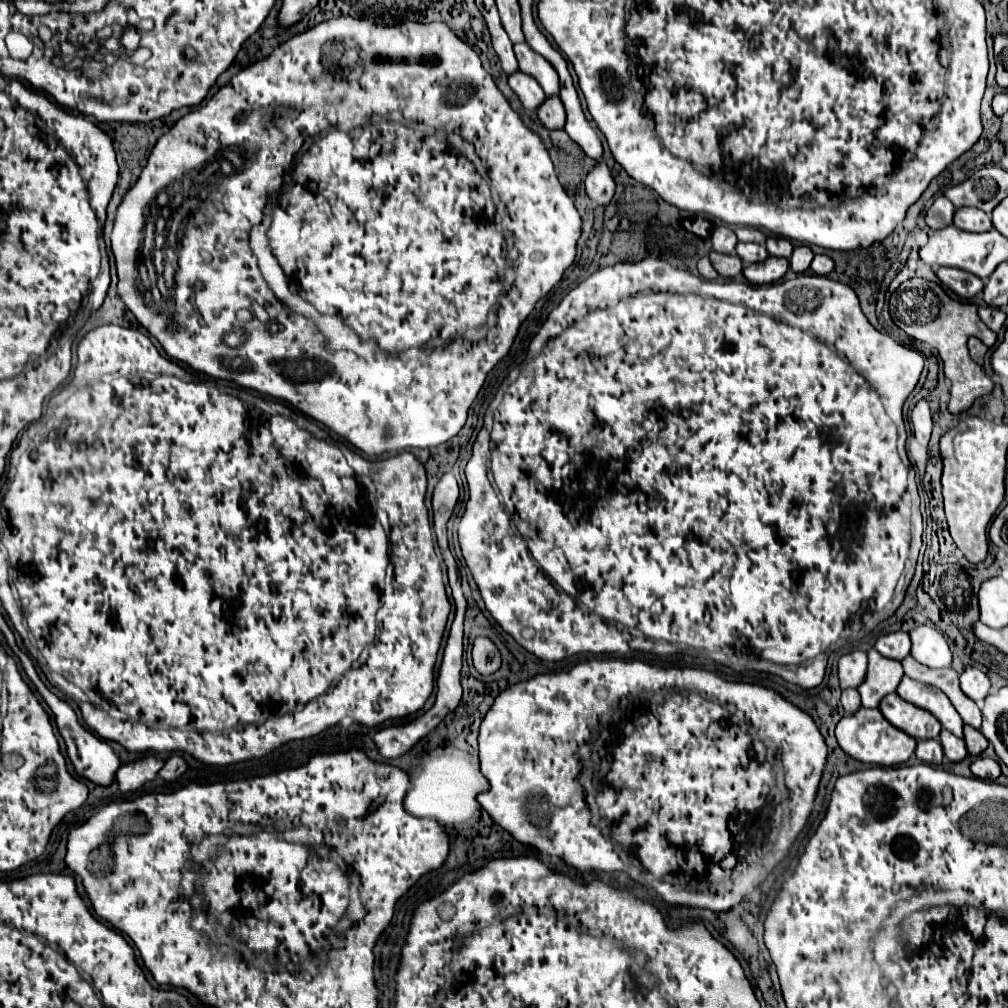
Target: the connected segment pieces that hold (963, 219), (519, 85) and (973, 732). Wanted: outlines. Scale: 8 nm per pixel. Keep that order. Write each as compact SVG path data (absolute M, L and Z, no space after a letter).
M959 208L955 210L955 218L953 224L959 230L967 230L967 232L987 232L991 230L991 216L985 212L979 212L977 208Z
M515 70L509 76L509 86L527 110L537 110L537 106L545 100L545 92L539 88L539 82L533 76L527 76L525 72Z
M965 724L963 732L965 732L965 744L967 744L967 752L969 754L977 756L987 748L987 738L977 728L971 728L971 726Z

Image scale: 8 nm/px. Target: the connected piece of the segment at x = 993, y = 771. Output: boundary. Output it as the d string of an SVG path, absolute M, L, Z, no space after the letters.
M975 758L971 762L971 772L977 776L977 778L983 778L983 780L997 780L999 774L1001 774L1001 768L999 764L993 760L993 758Z

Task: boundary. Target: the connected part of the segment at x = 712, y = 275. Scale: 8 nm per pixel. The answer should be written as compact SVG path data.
M707 256L699 260L699 264L697 264L697 268L699 268L699 274L701 274L703 278L707 278L707 280L715 280L715 278L719 276L719 274L715 272L715 268L711 266L711 262L709 262L709 258L707 258Z

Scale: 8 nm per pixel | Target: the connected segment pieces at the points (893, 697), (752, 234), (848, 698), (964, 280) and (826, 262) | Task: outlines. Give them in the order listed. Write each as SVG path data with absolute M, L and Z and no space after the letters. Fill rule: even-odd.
M887 694L879 704L881 714L899 730L907 732L915 740L939 738L941 724L931 716L931 712L905 702L899 694Z
M741 226L741 228L735 228L735 234L737 234L739 242L759 242L759 244L765 244L765 240L767 240L767 236L761 230L757 230L757 228Z
M853 688L843 690L843 694L841 694L841 704L843 704L843 708L845 708L845 714L855 712L855 710L861 706L859 692L857 692L857 690L853 690Z
M939 268L937 276L949 290L953 290L961 298L973 298L983 290L983 282L977 276L959 268Z
M815 256L813 262L811 262L811 270L815 274L821 274L821 276L827 276L831 270L833 270L833 260L829 256Z

